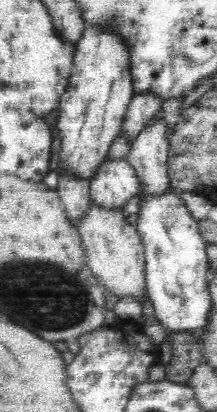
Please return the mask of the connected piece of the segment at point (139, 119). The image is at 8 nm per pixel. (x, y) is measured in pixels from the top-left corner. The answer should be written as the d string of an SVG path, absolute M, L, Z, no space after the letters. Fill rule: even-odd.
M150 92L132 95L128 109L124 115L124 122L122 123L123 135L129 141L132 142L139 135L145 123L149 119L152 119L155 113L161 109L161 101L163 99Z

